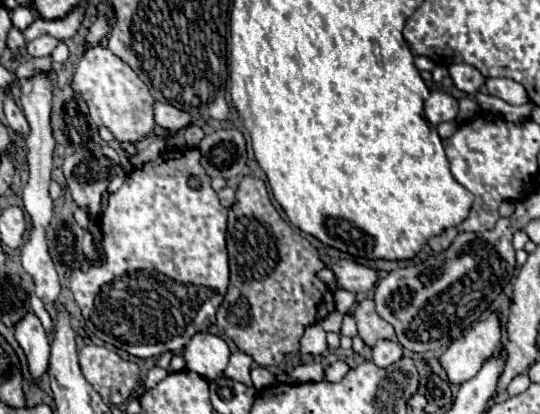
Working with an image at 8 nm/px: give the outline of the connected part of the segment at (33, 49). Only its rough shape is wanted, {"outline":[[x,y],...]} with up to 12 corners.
{"outline":[[43,35],[27,43],[31,57],[45,57],[57,47],[57,39]]}

